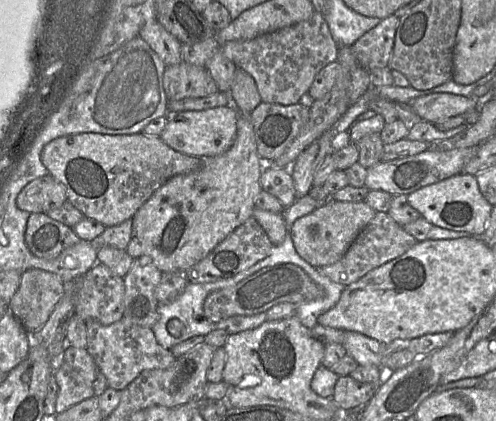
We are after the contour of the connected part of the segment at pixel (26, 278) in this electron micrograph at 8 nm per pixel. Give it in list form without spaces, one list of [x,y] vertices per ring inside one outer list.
[[[27,269],[21,274],[19,286],[9,302],[9,311],[28,333],[35,332],[49,319],[66,284],[55,273]]]

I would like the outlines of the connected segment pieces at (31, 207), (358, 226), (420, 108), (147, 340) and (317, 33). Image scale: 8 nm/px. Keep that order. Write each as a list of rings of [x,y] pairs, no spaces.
[[[48,175],[28,183],[17,197],[17,206],[29,213],[47,213],[67,200],[63,184]]]
[[[330,201],[308,215],[295,220],[289,235],[299,256],[313,267],[331,265],[348,251],[361,230],[375,216],[376,210],[363,202]]]
[[[433,93],[420,96],[411,100],[409,104],[414,109],[418,119],[432,123],[479,107],[476,99],[452,93]]]
[[[123,318],[110,325],[103,325],[94,319],[86,319],[85,323],[88,335],[87,351],[110,388],[122,391],[141,372],[168,368],[177,359],[169,349],[158,344],[152,328],[136,325]]]
[[[314,11],[309,19],[292,26],[260,35],[251,40],[229,41],[220,45],[222,52],[228,59],[254,78],[263,102],[282,105],[299,103],[302,96],[307,94],[320,70],[337,60],[339,50],[324,15],[317,11]]]

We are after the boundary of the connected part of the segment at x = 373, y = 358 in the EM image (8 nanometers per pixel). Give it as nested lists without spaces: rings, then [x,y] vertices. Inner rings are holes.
[[[345,331],[343,347],[348,355],[353,357],[358,365],[376,366],[382,368],[383,346],[379,341],[363,334]]]

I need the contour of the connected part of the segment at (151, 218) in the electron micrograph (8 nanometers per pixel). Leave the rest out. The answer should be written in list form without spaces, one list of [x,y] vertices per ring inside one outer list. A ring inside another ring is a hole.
[[[239,111],[239,117],[237,121],[237,135],[233,145],[224,153],[210,157],[203,158],[203,166],[191,173],[174,176],[173,178],[166,181],[137,211],[132,217],[132,233],[129,244],[125,249],[126,252],[133,257],[138,259],[141,257],[148,257],[151,259],[153,264],[163,273],[167,272],[184,272],[190,266],[196,264],[203,258],[205,258],[220,242],[222,242],[230,233],[236,228],[242,225],[247,219],[253,215],[255,209],[255,200],[257,195],[262,191],[260,185],[260,176],[264,170],[264,161],[260,158],[257,152],[256,139],[252,123],[248,115],[242,114]]]

